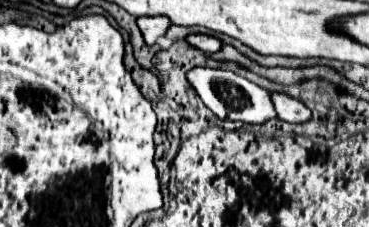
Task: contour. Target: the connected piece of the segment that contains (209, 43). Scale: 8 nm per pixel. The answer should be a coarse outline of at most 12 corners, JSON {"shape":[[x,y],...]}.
{"shape":[[189,34],[185,42],[201,52],[219,52],[221,42],[205,34]]}

